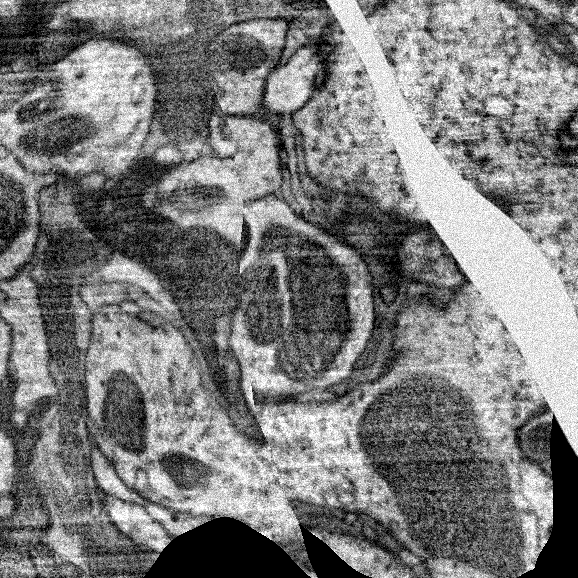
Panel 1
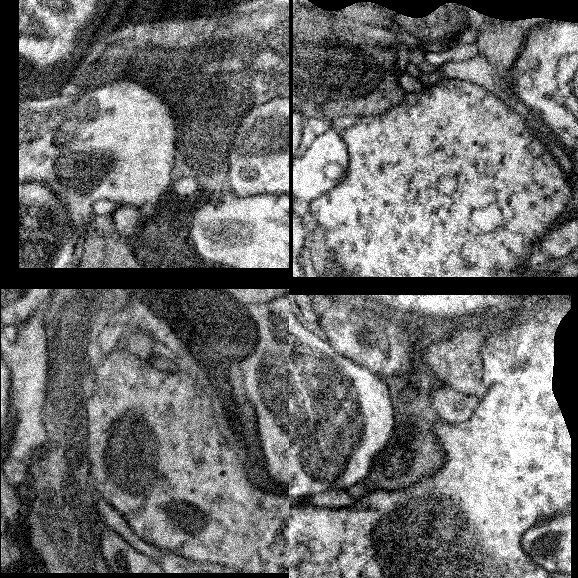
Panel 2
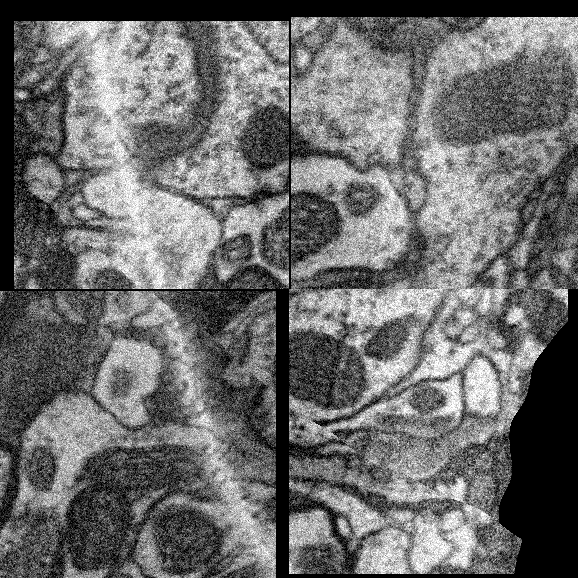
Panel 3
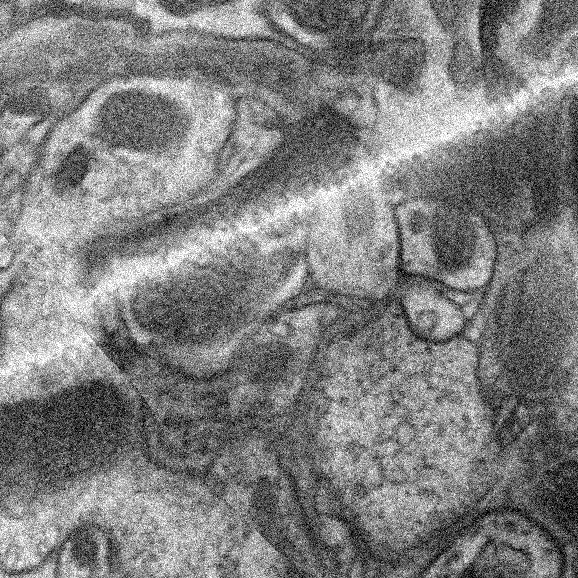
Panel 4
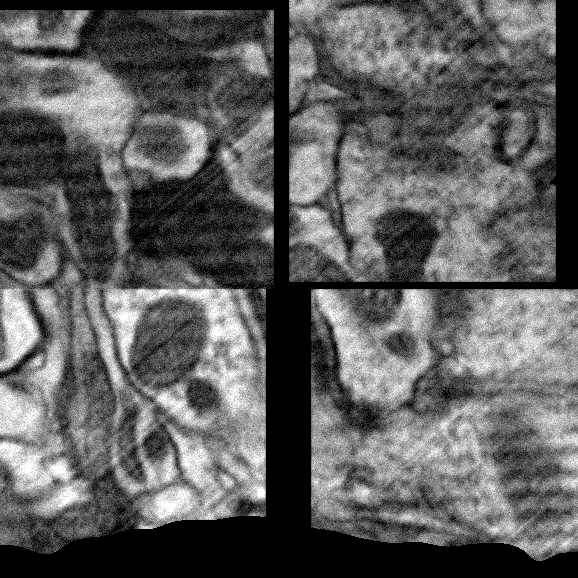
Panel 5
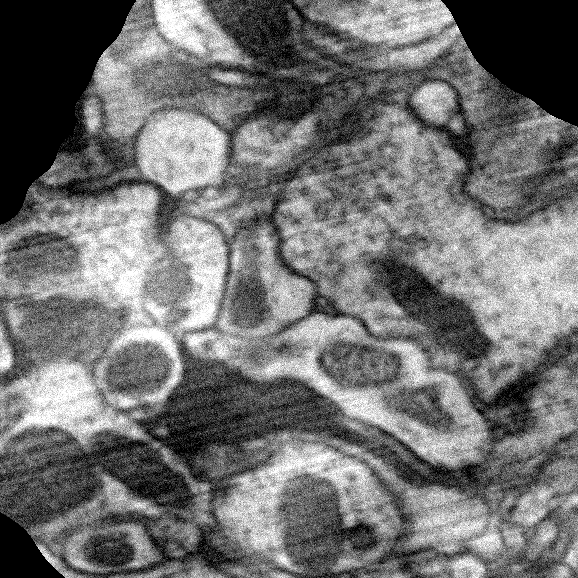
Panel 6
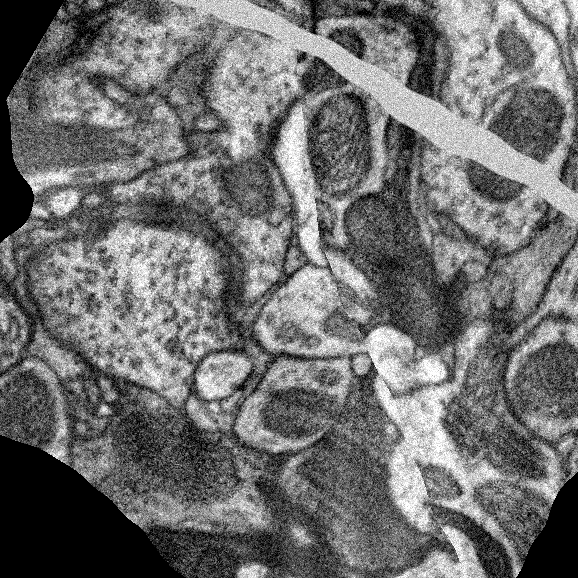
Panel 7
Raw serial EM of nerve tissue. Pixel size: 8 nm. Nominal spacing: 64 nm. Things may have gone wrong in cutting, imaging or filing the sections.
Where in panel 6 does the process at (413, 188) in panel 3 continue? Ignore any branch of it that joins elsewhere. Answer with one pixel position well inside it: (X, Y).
(511, 415)

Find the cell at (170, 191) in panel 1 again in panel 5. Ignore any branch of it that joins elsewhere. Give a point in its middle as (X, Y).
(293, 161)

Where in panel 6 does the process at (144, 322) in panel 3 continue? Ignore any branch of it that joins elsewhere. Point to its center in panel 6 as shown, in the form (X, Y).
(390, 384)

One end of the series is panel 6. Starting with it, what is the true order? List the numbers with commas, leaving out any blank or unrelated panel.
6, 5, 3, 7, 4, 2, 1

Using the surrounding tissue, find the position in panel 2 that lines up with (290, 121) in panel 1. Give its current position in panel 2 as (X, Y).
(304, 213)

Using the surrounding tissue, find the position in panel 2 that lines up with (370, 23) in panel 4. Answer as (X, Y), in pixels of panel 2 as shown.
(39, 208)

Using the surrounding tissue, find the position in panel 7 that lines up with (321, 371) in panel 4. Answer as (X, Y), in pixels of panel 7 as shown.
(221, 239)

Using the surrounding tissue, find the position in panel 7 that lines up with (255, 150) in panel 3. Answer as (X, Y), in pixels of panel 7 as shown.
(255, 202)

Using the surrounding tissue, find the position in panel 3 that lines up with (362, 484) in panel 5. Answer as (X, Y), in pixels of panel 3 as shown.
(490, 267)

